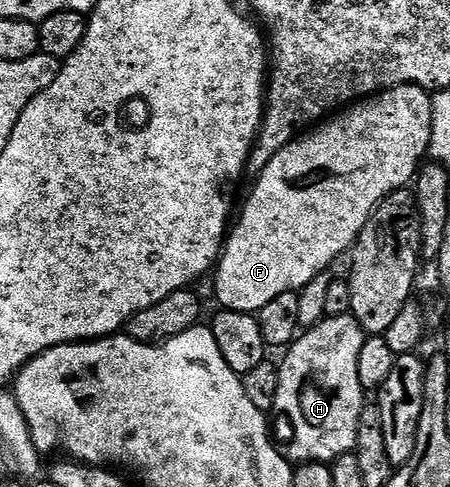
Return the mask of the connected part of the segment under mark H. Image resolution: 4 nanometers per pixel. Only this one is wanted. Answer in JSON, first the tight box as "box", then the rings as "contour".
{"box":[275,315,365,463],"contour":[[[350,315],[341,317],[326,316],[322,321],[310,326],[291,342],[287,353],[279,365],[279,386],[275,409],[283,412],[295,428],[295,442],[285,449],[292,462],[321,461],[330,463],[341,455],[352,452],[357,443],[361,415],[365,408],[365,391],[361,379],[357,379],[357,359],[365,340],[363,328],[357,319]]]}

